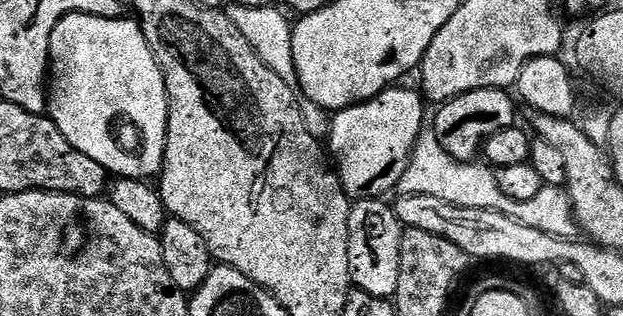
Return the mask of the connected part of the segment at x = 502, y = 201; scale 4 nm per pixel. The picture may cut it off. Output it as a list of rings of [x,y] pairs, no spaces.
[[[422,131],[416,147],[413,148],[413,154],[409,157],[407,171],[403,171],[401,176],[400,192],[407,197],[411,195],[431,195],[435,199],[439,199],[443,203],[451,203],[455,207],[494,209],[527,227],[535,227],[535,231],[543,231],[548,227],[549,233],[556,237],[572,238],[574,236],[572,224],[570,224],[571,226],[553,225],[556,221],[564,219],[565,209],[567,213],[567,205],[564,200],[562,200],[563,202],[556,201],[555,198],[549,196],[546,196],[544,200],[541,197],[527,199],[526,201],[511,199],[507,195],[503,195],[503,190],[497,182],[497,174],[493,171],[489,171],[490,173],[486,177],[477,173],[474,177],[463,178],[461,185],[465,188],[465,194],[462,197],[457,197],[460,195],[461,189],[459,186],[453,185],[453,169],[455,169],[455,162],[451,159],[451,155],[447,155],[447,151],[443,151],[443,147],[435,134],[432,131]]]

